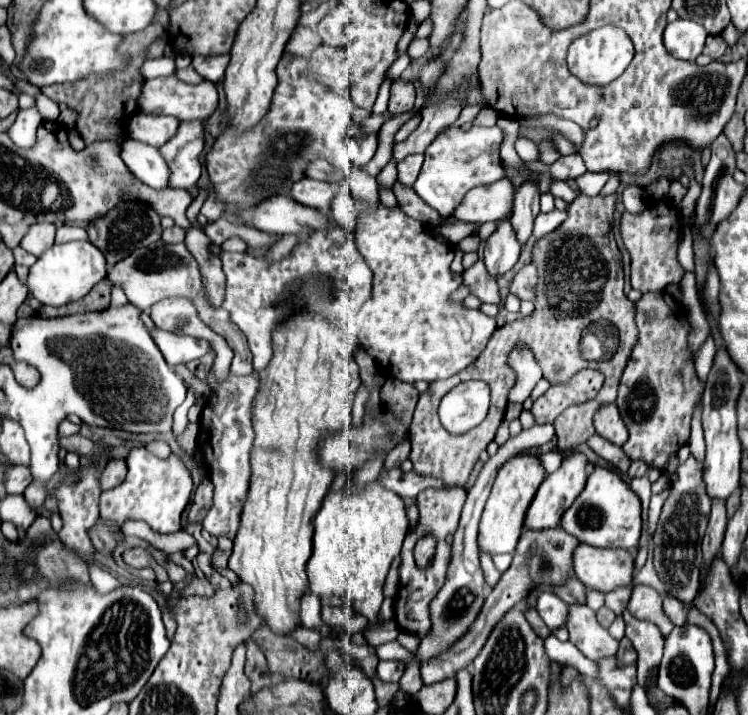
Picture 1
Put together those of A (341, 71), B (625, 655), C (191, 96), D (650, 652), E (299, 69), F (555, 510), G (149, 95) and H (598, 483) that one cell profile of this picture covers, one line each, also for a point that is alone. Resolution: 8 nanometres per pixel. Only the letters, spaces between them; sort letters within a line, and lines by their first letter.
A E
B
C G
D
F
H

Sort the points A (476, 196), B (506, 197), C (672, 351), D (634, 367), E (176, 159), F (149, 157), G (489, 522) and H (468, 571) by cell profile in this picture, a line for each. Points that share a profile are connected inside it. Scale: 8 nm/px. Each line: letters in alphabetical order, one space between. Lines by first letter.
A B
C D
E
F
G
H

